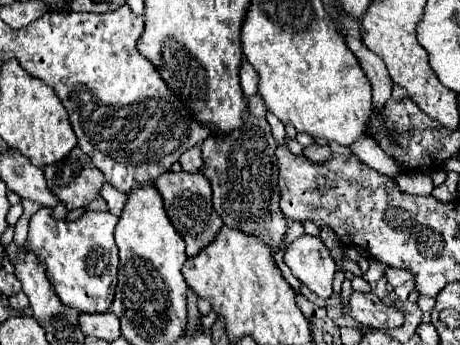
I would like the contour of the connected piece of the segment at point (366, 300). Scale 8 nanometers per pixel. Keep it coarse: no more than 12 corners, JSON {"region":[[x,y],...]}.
{"region":[[334,292],[338,308],[362,326],[398,328],[402,312],[384,306],[372,292],[352,292],[348,302]]}

